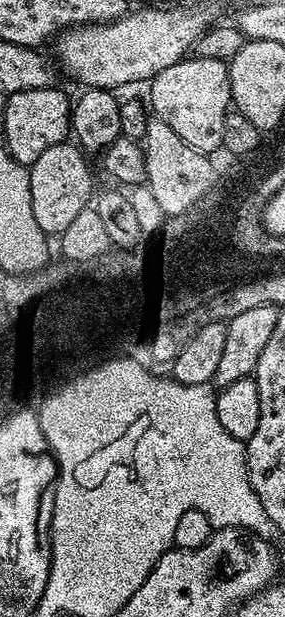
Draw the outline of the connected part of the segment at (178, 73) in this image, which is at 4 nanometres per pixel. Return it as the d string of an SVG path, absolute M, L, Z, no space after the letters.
M188 56L152 78L149 89L149 106L154 117L169 124L169 128L173 128L173 132L177 132L177 136L181 136L181 140L189 144L189 148L211 156L215 149L218 151L222 147L225 120L233 106L228 63Z

